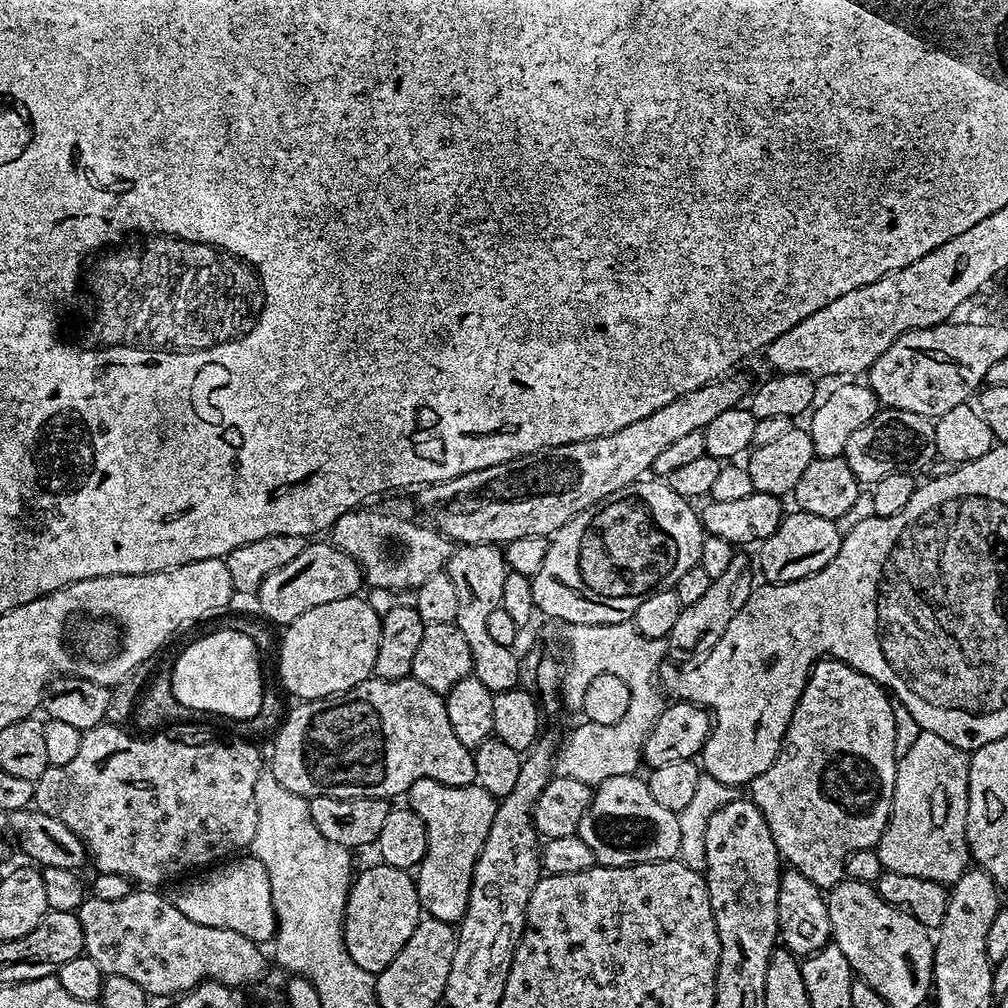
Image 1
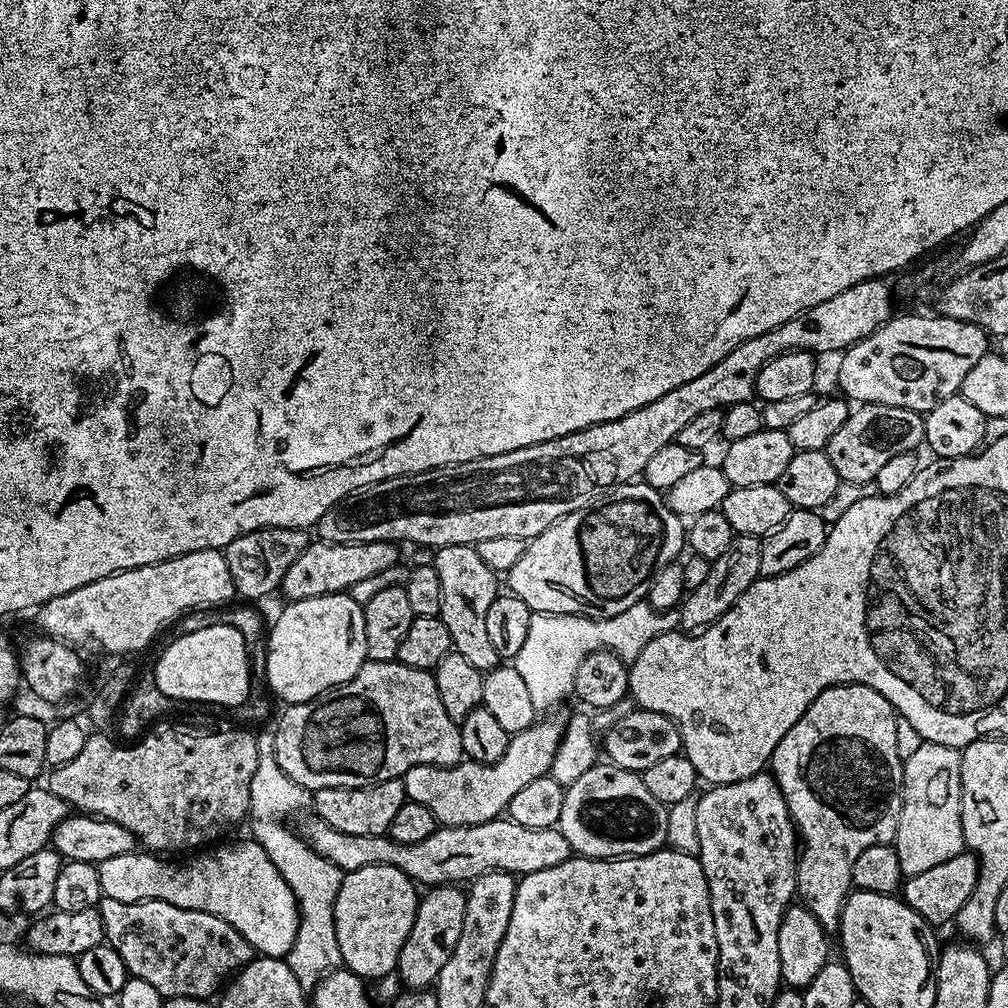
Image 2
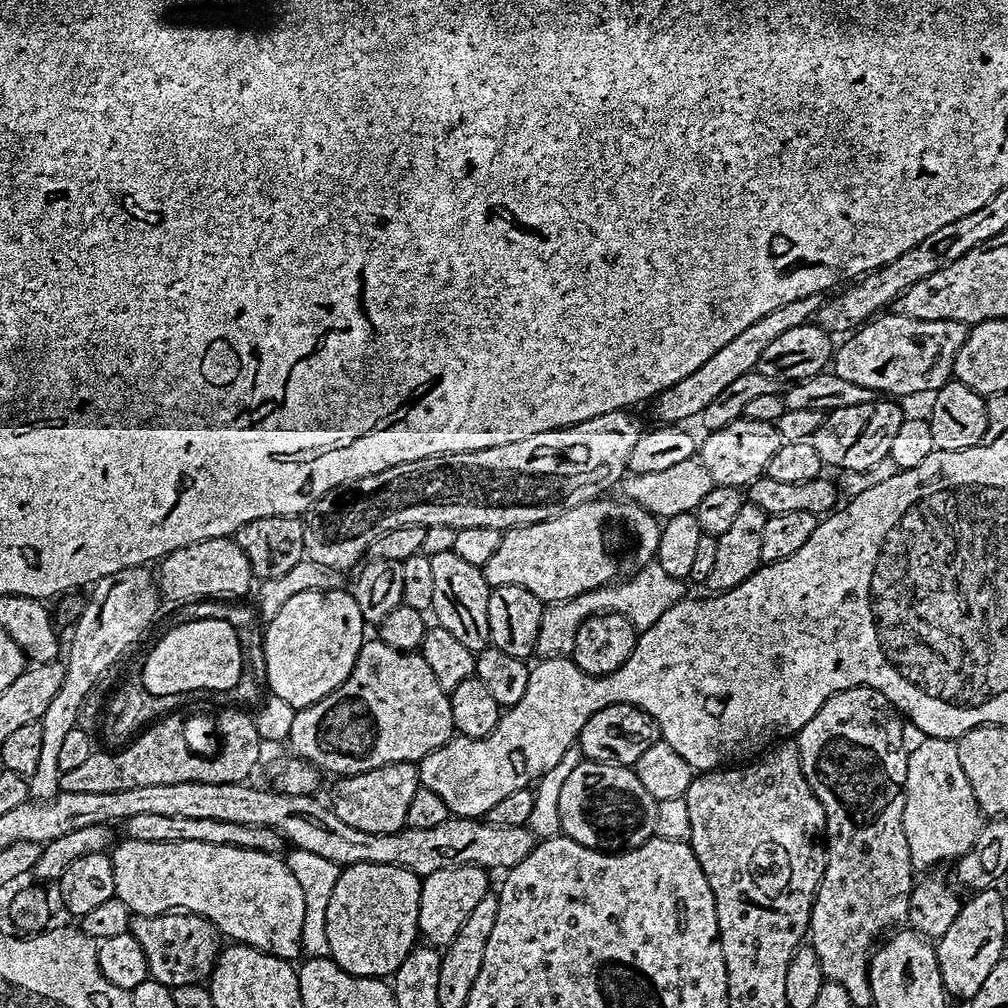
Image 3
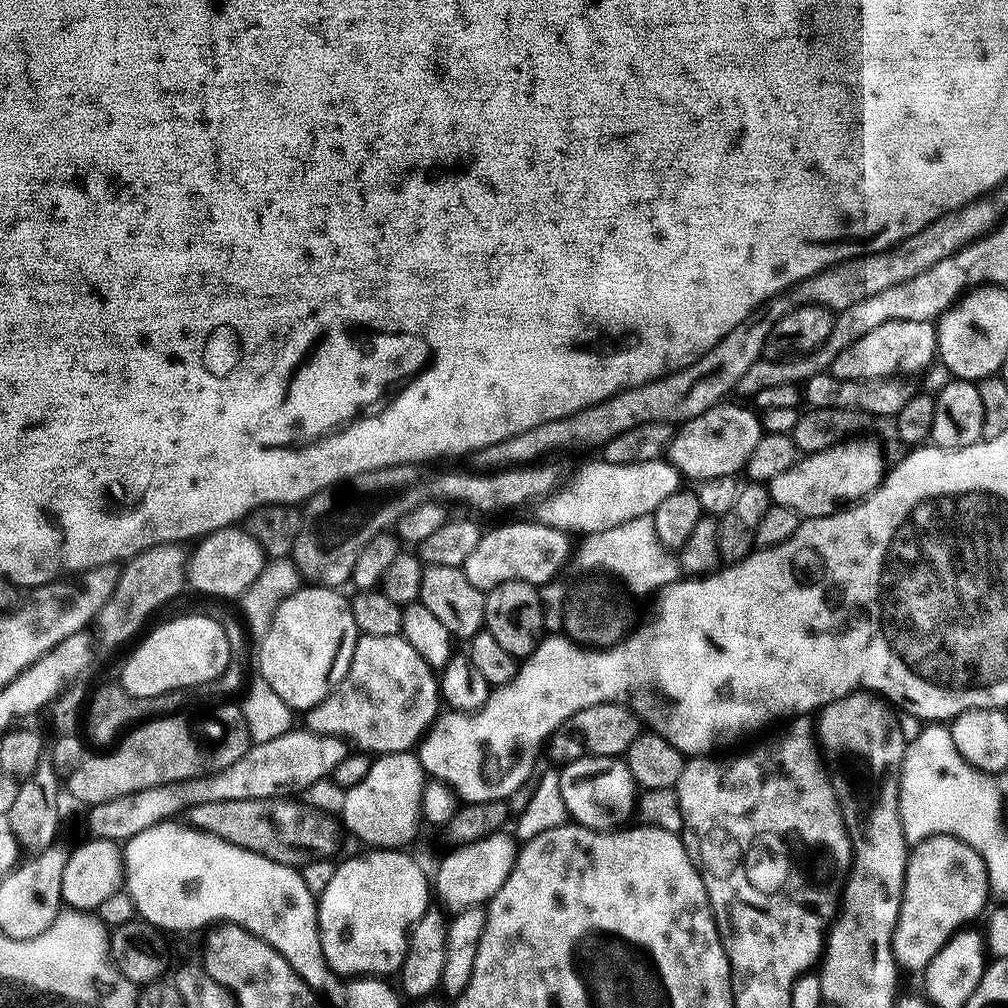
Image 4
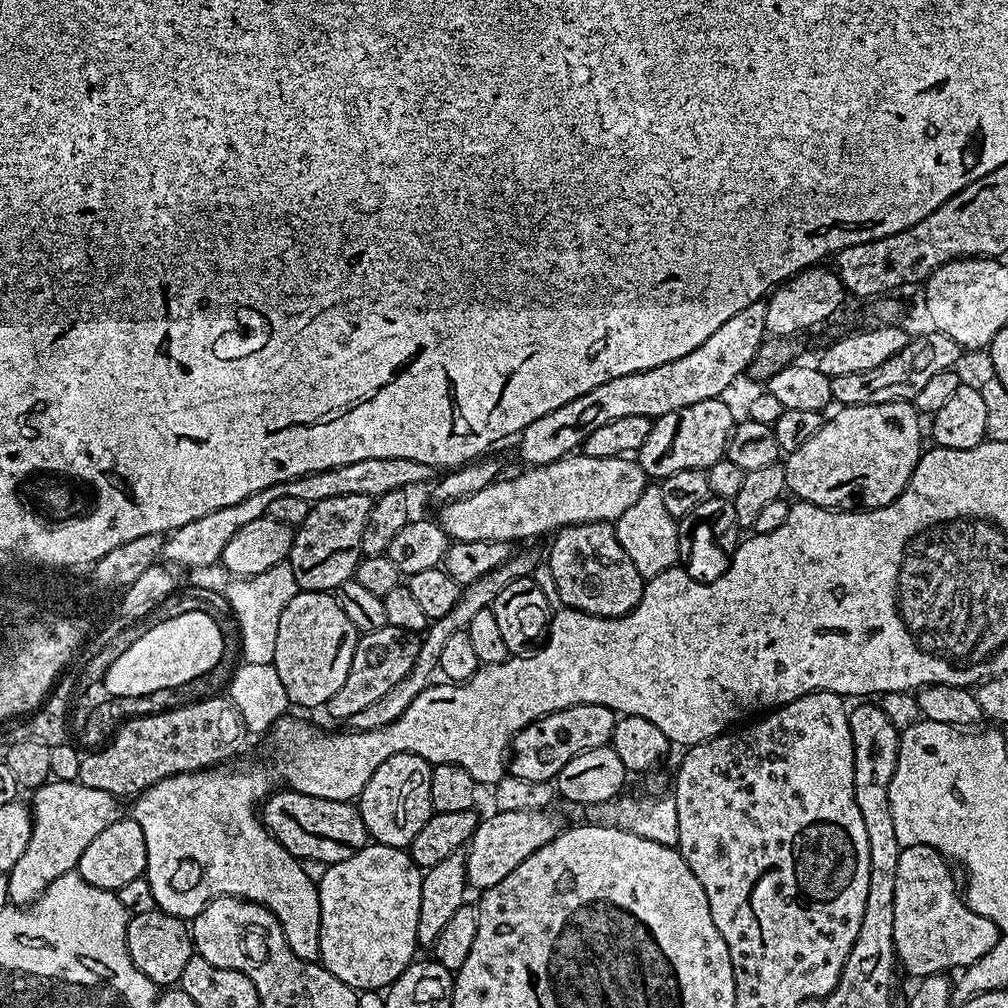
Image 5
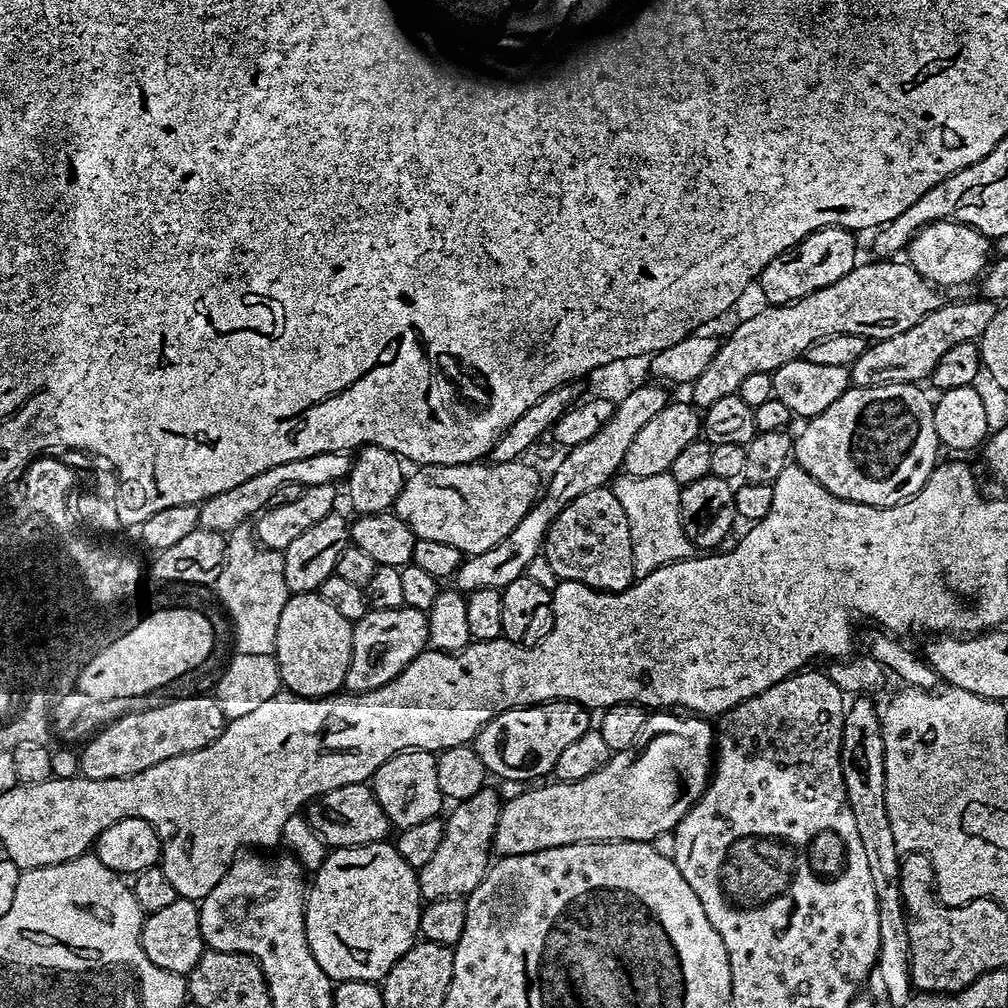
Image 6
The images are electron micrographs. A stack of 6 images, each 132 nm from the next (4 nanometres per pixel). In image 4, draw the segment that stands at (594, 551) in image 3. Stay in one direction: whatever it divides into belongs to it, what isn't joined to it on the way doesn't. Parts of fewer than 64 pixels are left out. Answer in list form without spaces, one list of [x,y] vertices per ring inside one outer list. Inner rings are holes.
[[[539,522],[504,524],[501,528],[492,528],[481,535],[478,546],[474,546],[462,569],[470,584],[481,590],[511,580],[544,586],[544,583],[568,560],[567,538],[569,539],[561,529],[551,528],[548,524]]]

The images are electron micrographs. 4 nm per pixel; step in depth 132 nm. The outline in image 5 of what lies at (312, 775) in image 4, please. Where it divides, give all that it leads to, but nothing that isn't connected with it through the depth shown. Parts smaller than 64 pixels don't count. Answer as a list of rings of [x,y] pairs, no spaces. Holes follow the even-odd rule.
[[[520,552],[517,556],[515,553],[509,555],[505,564],[498,566],[494,570],[490,570],[490,574],[486,574],[482,578],[463,585],[459,589],[460,597],[454,602],[453,608],[444,617],[440,618],[438,622],[428,624],[422,636],[424,641],[422,639],[419,641],[412,672],[406,674],[406,678],[402,678],[402,682],[394,682],[394,686],[390,686],[390,690],[386,690],[386,694],[382,694],[382,698],[378,698],[378,702],[374,702],[370,706],[365,706],[362,710],[358,710],[358,714],[350,714],[350,718],[346,722],[347,727],[353,732],[369,732],[375,728],[381,728],[386,724],[392,724],[393,721],[398,719],[406,710],[406,706],[410,706],[410,702],[414,702],[414,698],[418,694],[422,694],[422,690],[426,690],[433,683],[434,677],[437,675],[440,667],[442,646],[446,646],[446,638],[450,638],[450,634],[467,629],[470,618],[474,618],[474,614],[478,614],[478,610],[491,608],[494,598],[498,598],[498,593],[505,586],[510,586],[510,582],[514,582],[514,578],[532,576],[535,573],[535,568],[536,556],[534,553]]]

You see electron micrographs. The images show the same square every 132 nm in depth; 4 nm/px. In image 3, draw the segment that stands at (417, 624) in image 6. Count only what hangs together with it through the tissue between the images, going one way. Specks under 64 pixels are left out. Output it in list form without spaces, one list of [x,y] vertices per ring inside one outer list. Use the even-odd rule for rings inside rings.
[[[379,638],[365,639],[364,644],[360,647],[358,658],[354,662],[352,672],[342,683],[337,686],[330,694],[326,694],[318,702],[309,704],[307,708],[301,708],[295,713],[293,718],[293,726],[290,728],[287,743],[292,744],[292,748],[297,757],[301,760],[308,760],[317,768],[325,773],[337,772],[337,777],[357,776],[363,772],[374,770],[378,766],[386,766],[387,764],[410,764],[419,762],[425,756],[429,756],[434,750],[438,750],[442,745],[447,744],[454,735],[452,726],[452,702],[447,691],[444,691],[439,682],[436,681],[434,674],[430,670],[430,666],[426,664],[423,657],[416,652],[399,652],[390,646],[386,646]]]

